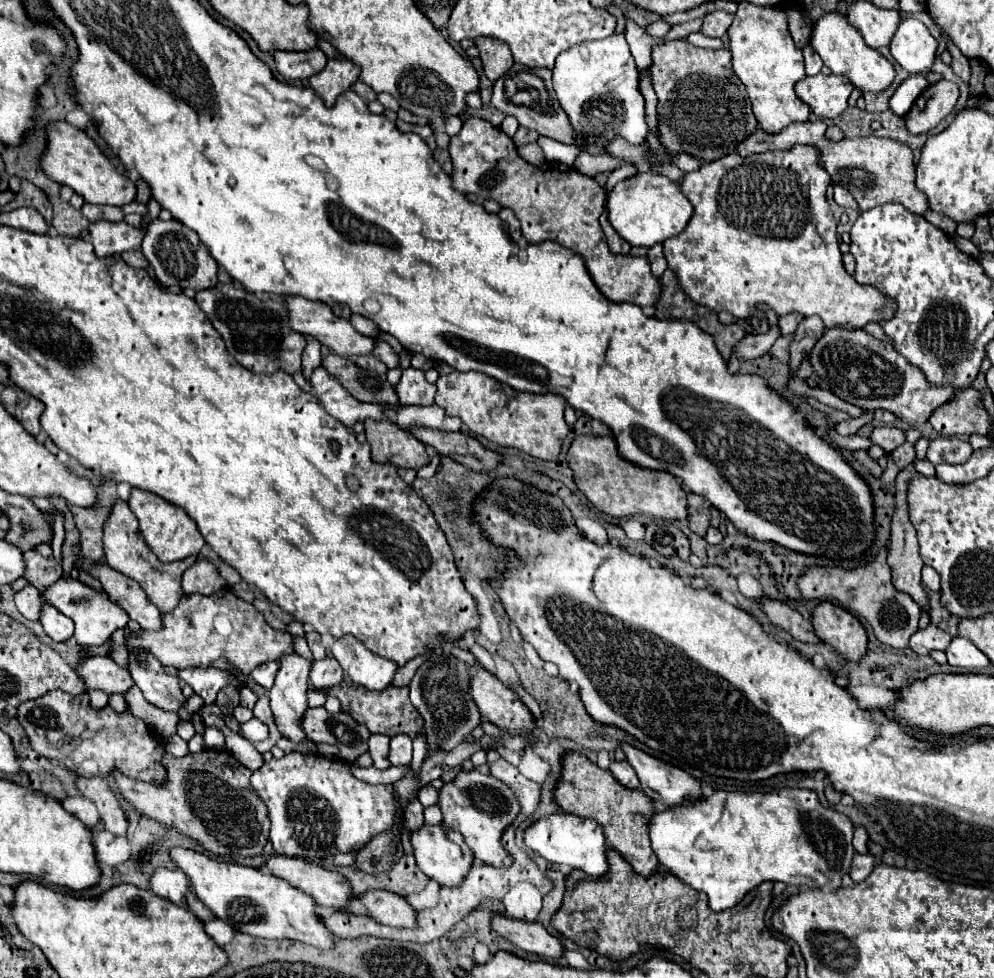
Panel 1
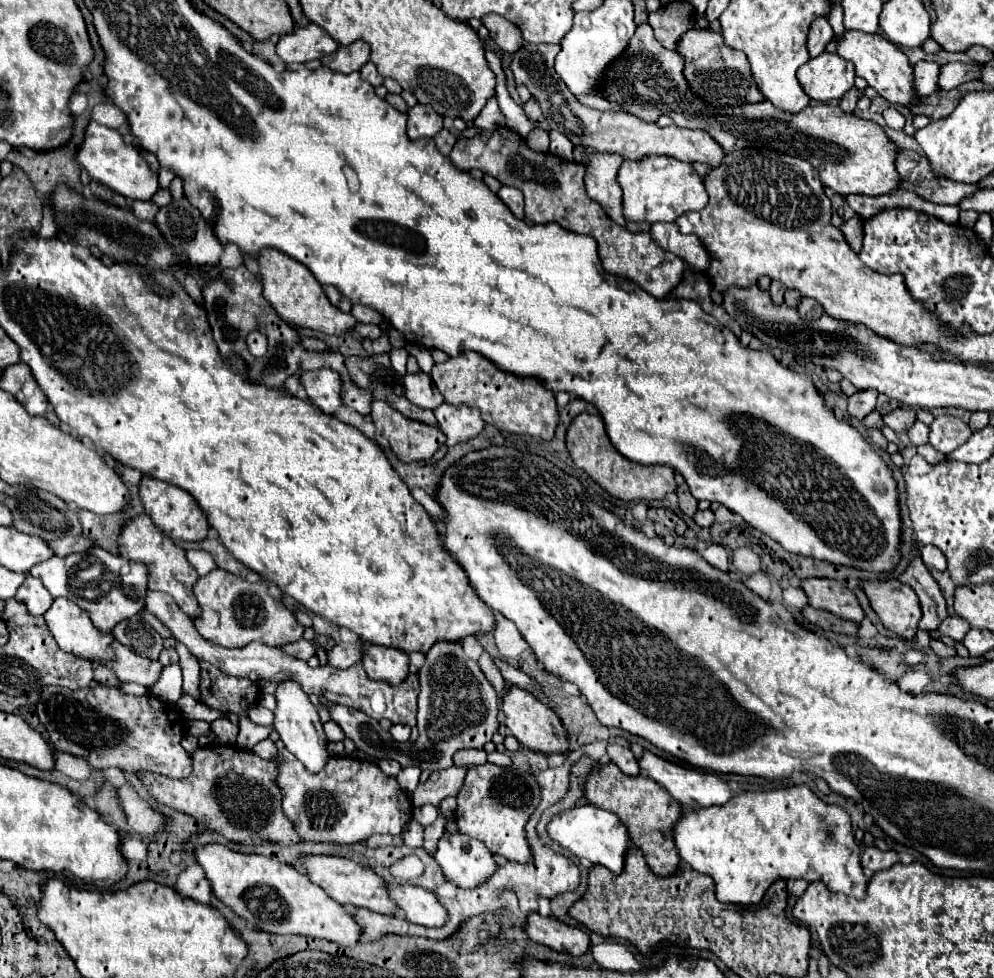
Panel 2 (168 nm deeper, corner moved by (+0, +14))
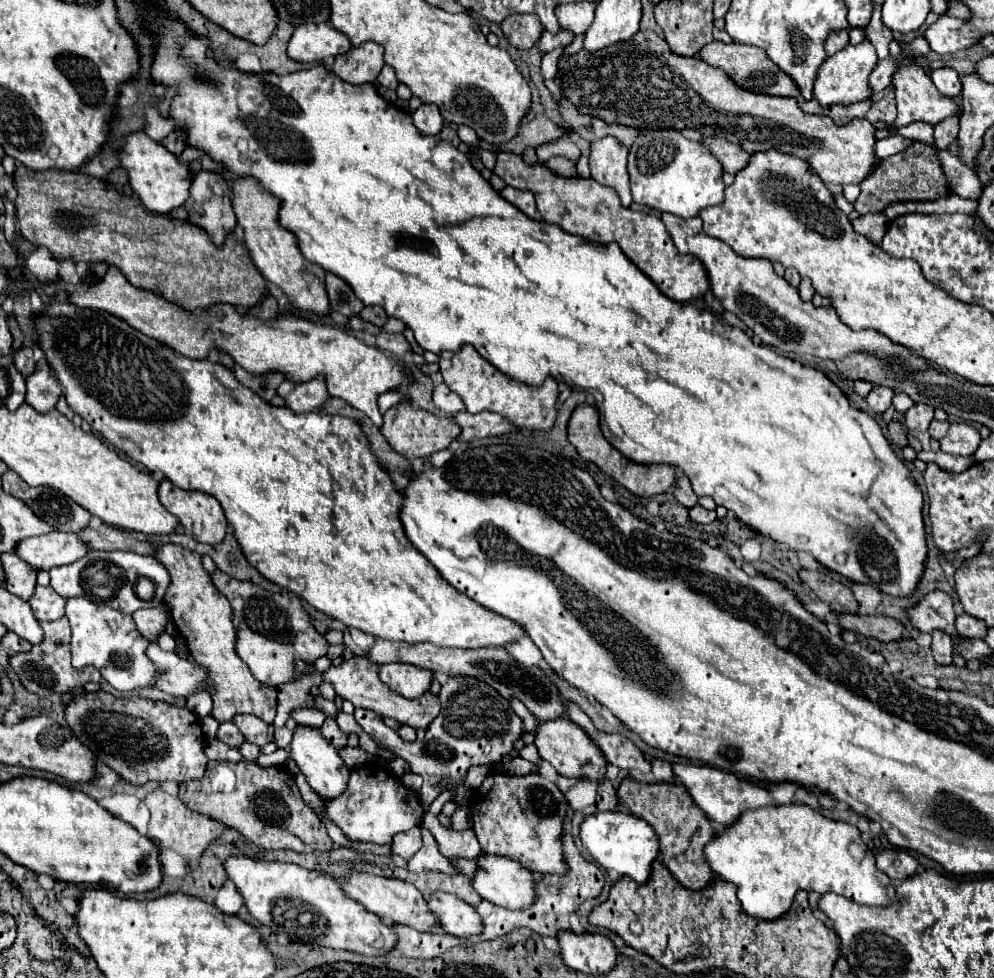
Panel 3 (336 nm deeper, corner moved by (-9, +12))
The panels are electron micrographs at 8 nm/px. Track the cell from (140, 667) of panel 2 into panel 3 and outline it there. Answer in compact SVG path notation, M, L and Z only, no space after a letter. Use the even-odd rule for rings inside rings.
M151 644L147 648L147 658L159 670L155 686L171 696L185 698L193 692L199 692L201 682L209 682L205 670L199 664L191 664L187 658L181 658L175 652L165 652Z

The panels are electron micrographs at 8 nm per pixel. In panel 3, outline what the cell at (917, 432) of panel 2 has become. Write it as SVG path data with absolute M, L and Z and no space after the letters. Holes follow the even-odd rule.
M933 420L931 424L929 424L929 434L931 434L931 438L935 438L935 440L941 440L945 434L947 434L947 428L949 428L949 422L937 422L937 420Z

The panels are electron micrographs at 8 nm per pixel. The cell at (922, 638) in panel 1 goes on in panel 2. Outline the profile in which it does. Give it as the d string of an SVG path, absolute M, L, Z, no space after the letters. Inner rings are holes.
M948 616L942 624L940 624L940 628L938 628L938 632L942 634L942 636L950 636L950 638L954 638L954 640L962 640L964 638L964 634L970 630L970 624L964 620L964 618L960 618L960 616Z

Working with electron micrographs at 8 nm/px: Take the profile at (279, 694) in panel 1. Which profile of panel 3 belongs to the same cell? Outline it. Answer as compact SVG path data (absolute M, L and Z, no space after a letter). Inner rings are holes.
M299 724L293 732L293 742L291 742L291 750L289 756L297 762L299 770L305 774L309 786L323 798L329 800L333 796L339 796L349 780L349 768L345 766L343 758L339 756L339 750L331 746L331 742L321 734L319 728L313 726L303 726Z

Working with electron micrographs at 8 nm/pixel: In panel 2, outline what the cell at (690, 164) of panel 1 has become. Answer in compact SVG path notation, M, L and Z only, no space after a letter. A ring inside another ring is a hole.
M524 44L514 54L510 68L514 72L516 82L526 84L532 96L538 100L548 126L568 136L574 146L586 146L596 152L614 152L628 160L638 160L648 154L666 154L682 162L704 162L714 168L720 166L724 158L724 150L704 130L680 128L676 124L668 128L660 128L658 124L640 122L638 118L624 112L600 112L600 110L582 106L554 70L554 58L558 52L560 52L560 44L540 44L540 46Z

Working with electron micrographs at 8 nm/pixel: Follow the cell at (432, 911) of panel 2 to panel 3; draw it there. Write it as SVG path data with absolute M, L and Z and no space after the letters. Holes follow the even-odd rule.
M433 892L427 898L427 906L439 920L443 932L453 936L471 936L481 932L481 916L473 906L447 892Z

